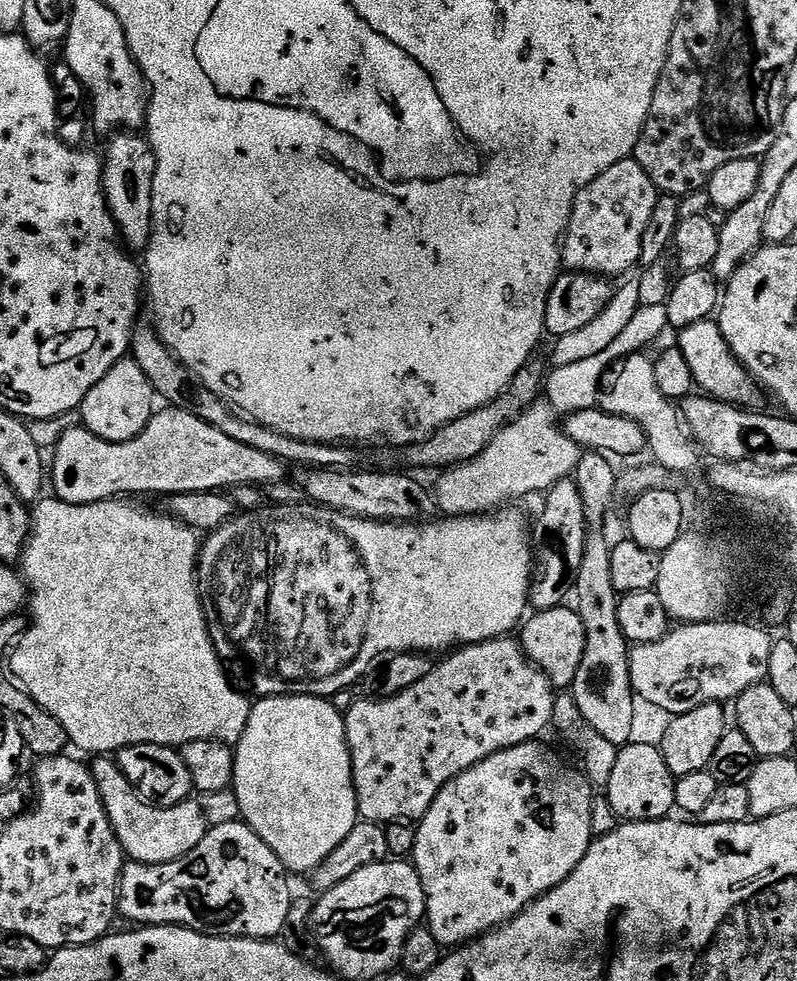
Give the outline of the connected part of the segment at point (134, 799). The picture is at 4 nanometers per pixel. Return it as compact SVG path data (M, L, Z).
M100 754L91 761L92 777L98 786L98 794L102 798L102 806L106 806L106 814L110 818L110 826L114 826L114 834L118 834L118 842L124 848L124 855L129 861L138 864L165 864L174 862L198 842L209 830L209 822L204 813L204 805L199 799L183 800L173 808L159 808L147 804L145 800L132 789L126 774L117 766L115 759Z

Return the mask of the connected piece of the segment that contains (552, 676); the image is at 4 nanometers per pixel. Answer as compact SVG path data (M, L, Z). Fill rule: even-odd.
M561 606L545 612L533 611L523 621L518 639L529 660L544 671L553 689L571 689L578 674L578 666L582 666L582 654L586 650L586 626L575 607Z

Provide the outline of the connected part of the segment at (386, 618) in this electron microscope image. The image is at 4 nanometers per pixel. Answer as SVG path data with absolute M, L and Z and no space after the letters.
M500 510L495 514L478 516L454 516L441 519L441 524L363 520L357 516L347 516L344 512L335 512L333 516L328 516L328 524L336 524L336 528L344 528L344 532L348 532L348 536L352 536L352 540L356 540L356 544L360 544L360 548L364 548L364 556L368 556L368 568L372 568L372 580L376 580L376 612L372 612L372 632L368 632L368 644L364 644L364 660L376 662L379 661L379 656L384 658L398 652L419 652L421 654L440 652L439 654L444 654L449 650L463 648L467 644L481 644L517 631L522 617L530 608L534 553L530 539L529 521L524 521L524 516L520 512L508 511L512 510Z

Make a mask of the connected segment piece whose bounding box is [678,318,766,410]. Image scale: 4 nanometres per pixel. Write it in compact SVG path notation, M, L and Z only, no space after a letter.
M709 318L702 322L694 322L690 326L679 329L678 347L682 358L686 358L686 366L690 366L693 385L701 393L707 394L714 400L721 400L723 404L735 404L737 408L756 410L766 400L755 378L749 374L748 369L740 365L740 359L730 350L726 338L722 334L719 323Z

